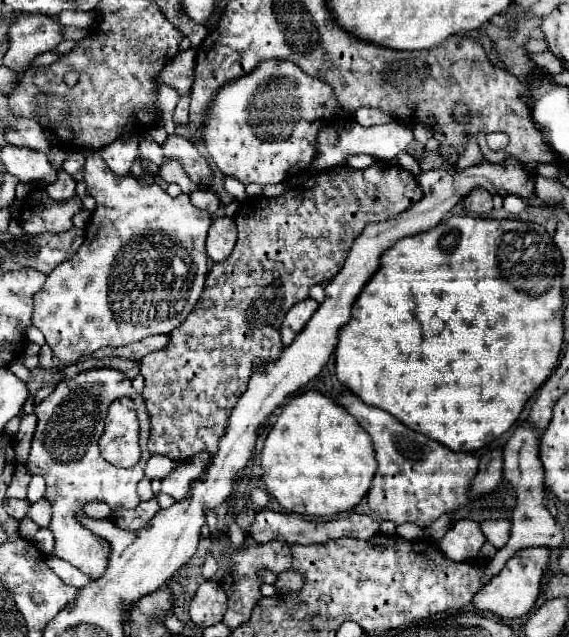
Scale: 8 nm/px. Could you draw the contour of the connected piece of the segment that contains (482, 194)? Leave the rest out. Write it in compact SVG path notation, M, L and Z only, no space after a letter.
M475 189L471 191L465 199L463 199L463 205L467 211L473 211L477 215L481 213L487 213L493 209L493 201L491 201L491 193L487 189Z

